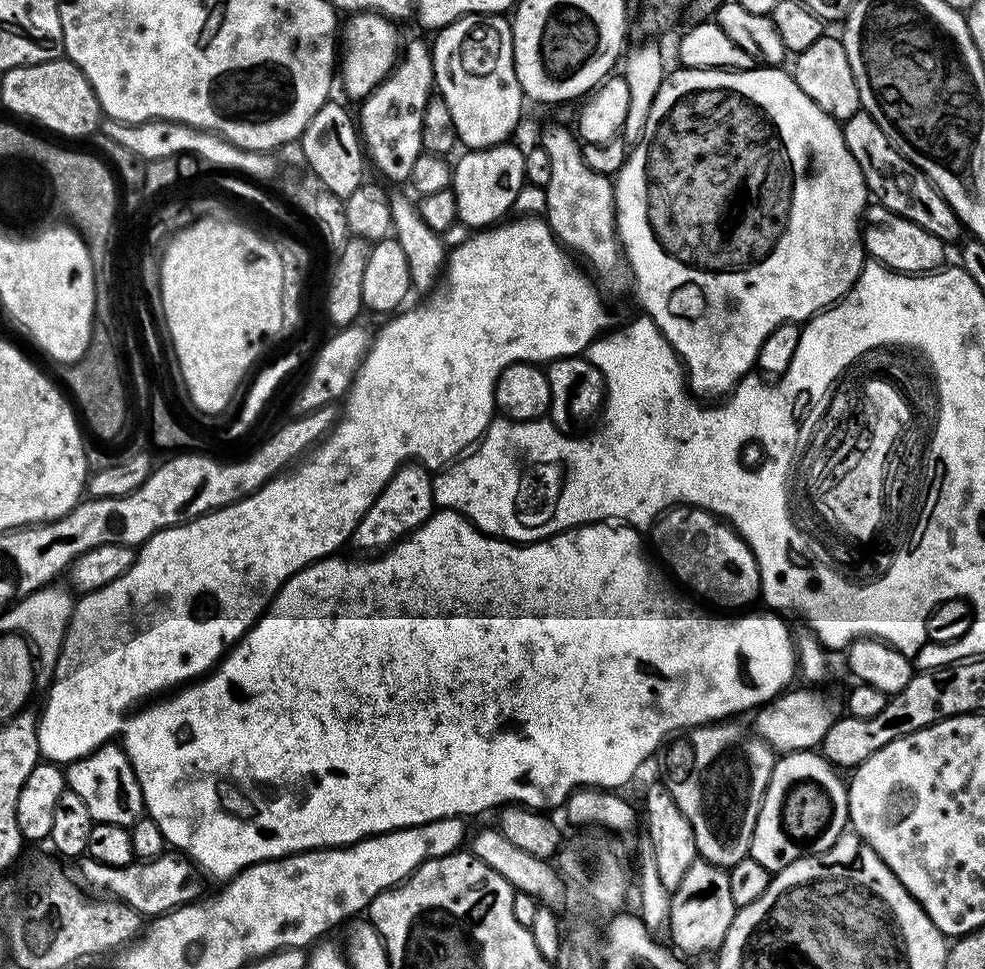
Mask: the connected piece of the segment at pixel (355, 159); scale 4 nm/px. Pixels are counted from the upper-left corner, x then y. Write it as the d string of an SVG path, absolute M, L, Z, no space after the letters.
M336 98L329 99L327 104L320 107L318 114L310 118L298 143L307 171L315 177L323 191L332 192L339 200L346 201L348 196L365 187L366 149L358 131L358 124L353 113L351 116Z

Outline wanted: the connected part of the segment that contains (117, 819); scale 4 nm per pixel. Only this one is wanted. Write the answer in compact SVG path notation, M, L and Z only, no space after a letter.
M109 742L95 748L90 754L78 758L73 764L63 769L67 791L78 794L86 810L90 810L90 818L98 824L120 824L131 829L145 815L142 786L132 769L128 755L119 743Z

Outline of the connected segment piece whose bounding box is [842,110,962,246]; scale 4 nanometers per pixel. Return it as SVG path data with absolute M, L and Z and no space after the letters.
M856 110L843 121L844 141L846 150L854 154L854 162L864 175L864 181L869 193L874 197L875 203L888 208L894 214L922 226L922 230L930 230L945 245L952 246L952 243L962 233L962 225L959 218L954 214L950 202L932 185L932 180L920 168L907 160L901 152L886 138L882 126L874 122L869 112Z

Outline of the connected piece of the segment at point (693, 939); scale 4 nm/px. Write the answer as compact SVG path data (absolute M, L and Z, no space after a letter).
M697 858L685 877L671 893L667 917L667 931L672 931L672 940L684 952L715 953L726 938L726 930L730 930L730 922L734 922L737 906L731 897L729 873L725 869L708 864Z

